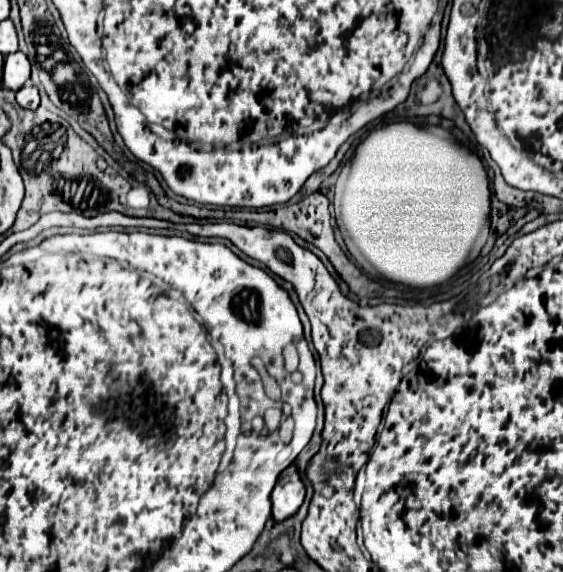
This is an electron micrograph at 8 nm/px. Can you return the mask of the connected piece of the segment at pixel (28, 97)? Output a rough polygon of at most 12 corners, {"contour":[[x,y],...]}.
{"contour":[[27,82],[17,102],[27,110],[39,108],[39,90]]}

